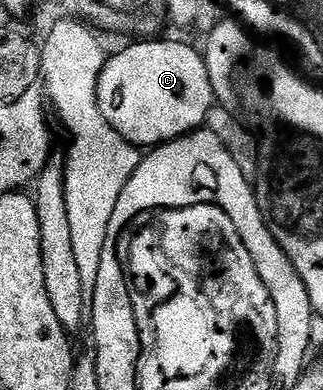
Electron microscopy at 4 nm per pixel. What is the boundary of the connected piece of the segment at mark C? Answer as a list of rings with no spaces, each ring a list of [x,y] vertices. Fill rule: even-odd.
[[[137,40],[134,46],[110,57],[99,76],[97,99],[107,124],[138,148],[156,148],[174,142],[186,134],[194,133],[206,125],[209,110],[215,104],[211,76],[202,51],[185,42],[157,42],[161,40]]]

